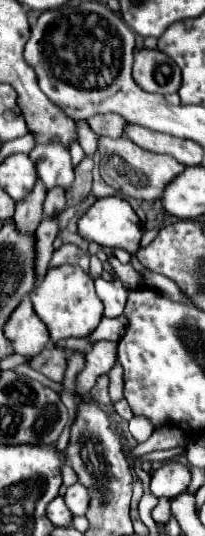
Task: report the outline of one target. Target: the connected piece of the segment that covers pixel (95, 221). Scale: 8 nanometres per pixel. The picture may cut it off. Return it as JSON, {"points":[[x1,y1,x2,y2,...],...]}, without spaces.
{"points":[[119,196,99,198,77,224,79,236,105,248,123,248,131,254,139,250,141,224,127,200]]}

